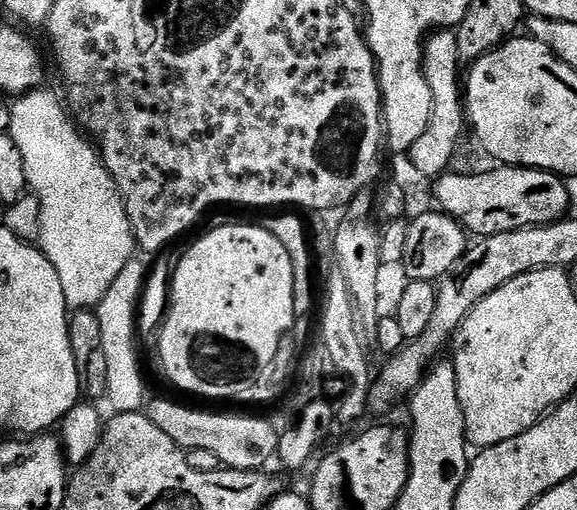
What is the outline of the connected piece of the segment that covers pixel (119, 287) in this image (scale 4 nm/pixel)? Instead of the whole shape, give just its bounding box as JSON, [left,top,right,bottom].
[95,257,149,414]

